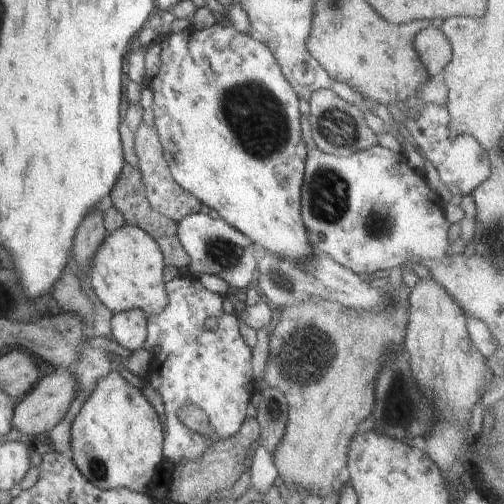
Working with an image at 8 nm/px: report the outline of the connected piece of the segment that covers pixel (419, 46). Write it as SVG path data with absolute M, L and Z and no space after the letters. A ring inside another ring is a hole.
M426 26L416 34L416 50L422 58L422 64L431 77L441 74L450 62L453 50L448 38L440 28Z

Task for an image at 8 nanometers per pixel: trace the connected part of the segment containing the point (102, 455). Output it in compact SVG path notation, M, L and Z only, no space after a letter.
M113 368L102 376L94 390L88 393L87 400L71 424L70 457L82 476L101 489L128 489L140 494L146 493L151 484L156 466L162 462L164 446L163 423L158 413L140 389L134 387Z

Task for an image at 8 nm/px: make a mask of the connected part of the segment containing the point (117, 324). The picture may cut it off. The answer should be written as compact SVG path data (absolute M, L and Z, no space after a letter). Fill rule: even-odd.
M140 309L114 313L111 334L114 340L128 350L143 348L147 339L147 316Z

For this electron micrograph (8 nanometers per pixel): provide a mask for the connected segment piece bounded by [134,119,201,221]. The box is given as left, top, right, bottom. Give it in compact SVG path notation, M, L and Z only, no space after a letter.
M142 119L134 134L134 146L138 155L138 169L145 188L145 194L151 206L161 215L167 216L174 221L182 220L190 214L200 213L201 202L192 194L184 190L172 178L168 163L164 158L163 148L155 126L148 126Z

